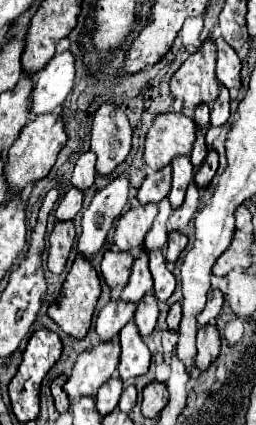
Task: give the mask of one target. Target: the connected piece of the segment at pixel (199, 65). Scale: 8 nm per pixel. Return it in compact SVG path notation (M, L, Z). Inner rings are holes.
M205 41L201 49L177 69L171 77L173 99L183 99L183 107L193 111L197 105L211 105L219 95L219 83L215 77L215 43Z

